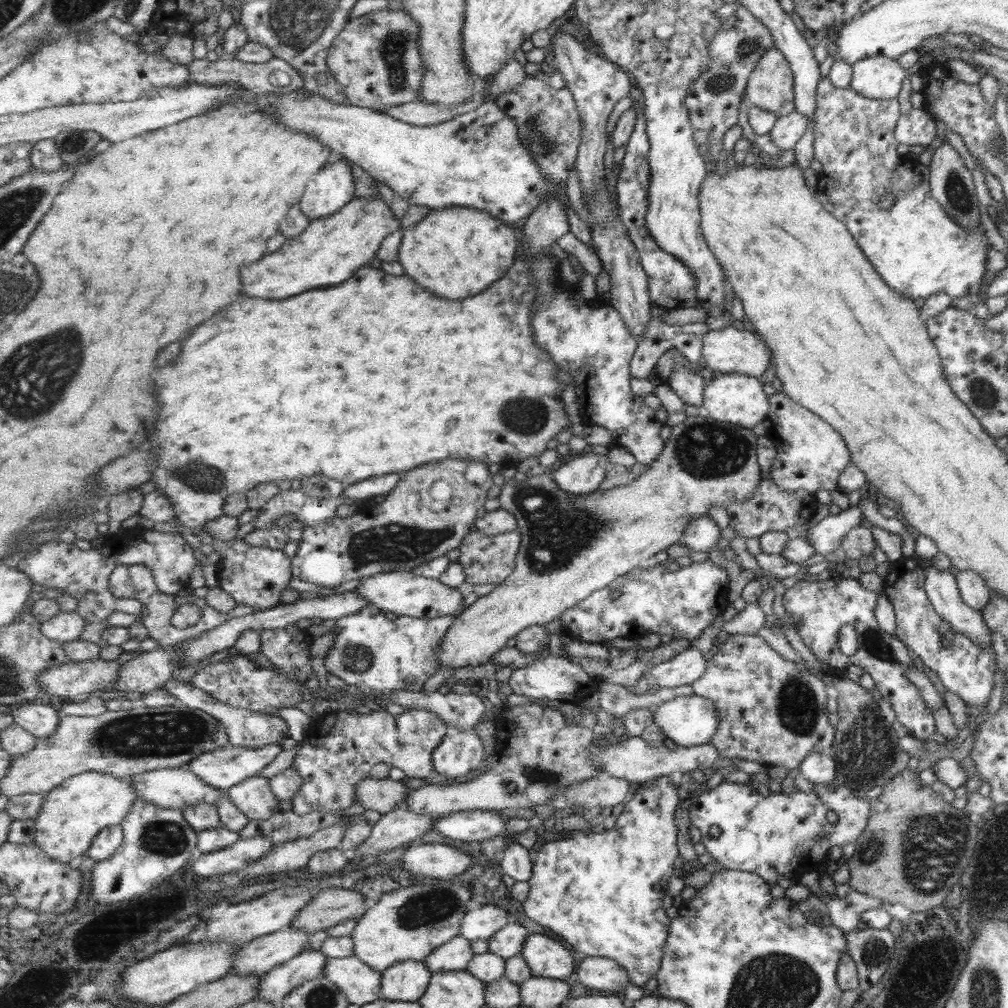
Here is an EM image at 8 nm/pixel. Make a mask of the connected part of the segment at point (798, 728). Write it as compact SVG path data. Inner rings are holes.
M728 635L723 645L713 648L705 672L690 685L693 695L711 699L718 710L718 730L709 744L723 757L751 760L767 768L779 766L791 771L798 769L805 756L826 752L833 742L834 727L827 721L825 709L825 684L803 664L785 660L757 635Z

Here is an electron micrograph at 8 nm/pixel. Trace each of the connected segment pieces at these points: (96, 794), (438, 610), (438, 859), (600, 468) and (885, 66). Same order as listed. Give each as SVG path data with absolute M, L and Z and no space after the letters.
M87 772L67 779L45 796L37 821L39 834L35 843L49 855L64 863L83 856L94 845L95 837L109 826L121 825L139 795L131 780L109 774Z
M413 571L382 573L378 576L361 579L361 584L355 591L369 599L370 606L379 607L384 612L391 611L396 615L432 619L458 615L465 608L465 591L463 589L449 586L441 579L416 575Z
M409 842L399 861L404 872L415 872L433 878L451 878L477 864L465 850L444 843Z
M586 452L552 473L562 490L570 494L588 494L602 489L610 465L609 455Z
M883 56L863 58L851 64L852 78L849 88L865 98L887 100L896 98L903 80L919 71L916 62L903 70L896 60Z

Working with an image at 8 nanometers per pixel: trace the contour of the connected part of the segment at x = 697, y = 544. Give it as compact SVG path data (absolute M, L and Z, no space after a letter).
M697 518L687 528L682 545L695 552L708 553L711 548L717 548L721 538L721 528L708 518Z

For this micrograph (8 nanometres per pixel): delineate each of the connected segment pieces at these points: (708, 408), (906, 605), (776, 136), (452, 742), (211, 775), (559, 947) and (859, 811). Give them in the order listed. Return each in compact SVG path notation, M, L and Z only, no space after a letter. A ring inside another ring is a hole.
M740 372L717 374L703 387L701 405L706 412L705 416L751 429L757 422L762 422L768 410L767 395L763 391L763 380Z
M901 557L896 562L889 564L888 574L883 579L882 592L891 603L895 615L894 636L913 654L917 654L922 663L939 678L945 690L956 694L969 708L985 708L989 694L993 690L995 678L995 654L991 648L981 648L975 645L970 639L958 633L951 633L950 627L933 610L927 595L923 592L923 579L925 572L920 564L913 558Z
M793 110L789 114L779 117L768 134L773 145L781 151L792 150L799 138L803 136L807 124L809 124L809 119Z
M453 726L448 727L442 744L434 750L436 772L451 778L482 768L485 757L485 746L473 730L462 731Z
M228 742L226 745L218 746L215 751L203 753L187 764L194 774L197 774L204 782L217 787L217 789L229 790L232 786L247 781L249 778L258 776L261 770L265 770L279 754L281 744L266 744L264 747L247 748L235 746Z
M530 933L521 956L529 962L533 977L567 980L578 970L574 953L549 935Z
M723 781L714 786L713 790L701 791L691 799L689 819L691 824L701 832L701 844L718 869L750 871L768 884L777 882L778 875L784 875L795 883L801 873L816 870L817 866L826 859L827 850L833 846L840 846L842 857L849 858L853 854L855 841L865 828L869 816L868 800L856 798L847 787L835 784L829 784L829 786L815 784L810 793L794 789L789 794L780 791L770 792L764 796L746 786L745 783ZM828 811L837 815L835 824L825 819ZM710 826L719 827L720 834L717 838L709 836Z

